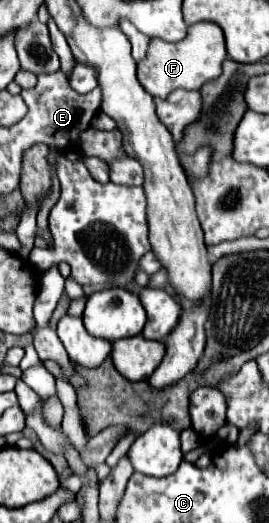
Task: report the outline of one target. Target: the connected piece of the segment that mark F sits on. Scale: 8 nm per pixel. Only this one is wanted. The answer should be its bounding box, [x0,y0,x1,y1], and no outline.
[137,23,227,99]

